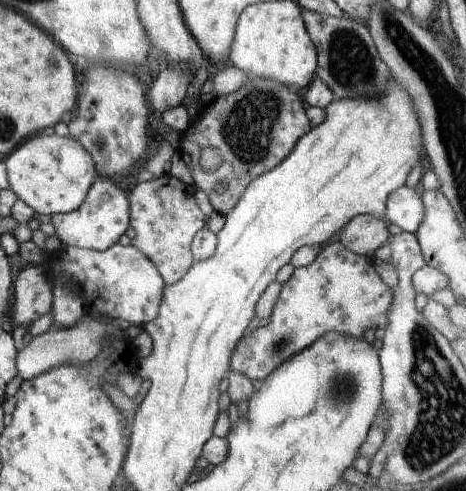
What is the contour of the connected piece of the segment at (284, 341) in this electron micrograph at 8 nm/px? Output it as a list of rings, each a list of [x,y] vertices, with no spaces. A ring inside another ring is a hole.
[[[333,241],[321,250],[311,265],[295,268],[289,280],[281,285],[281,291],[269,317],[270,323],[239,339],[233,349],[229,367],[231,371],[243,373],[251,381],[263,381],[279,365],[286,363],[311,343],[315,343],[315,339],[319,339],[325,333],[339,331],[341,335],[351,335],[361,339],[361,337],[365,338],[365,333],[369,329],[373,331],[384,329],[387,325],[387,311],[391,301],[393,301],[393,290],[385,287],[371,260],[347,251],[340,241]]]

